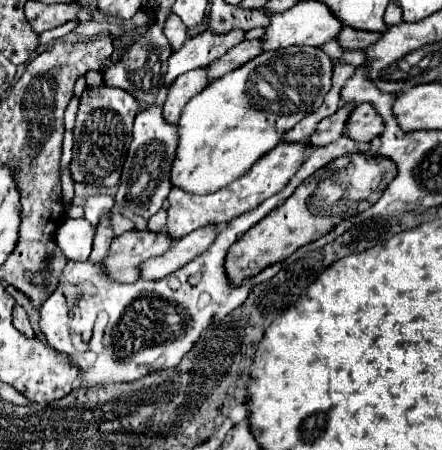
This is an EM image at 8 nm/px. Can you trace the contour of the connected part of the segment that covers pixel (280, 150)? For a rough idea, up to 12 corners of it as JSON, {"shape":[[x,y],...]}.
{"shape":[[280,142],[214,194],[168,194],[172,240],[228,224],[280,192],[308,144]]}

